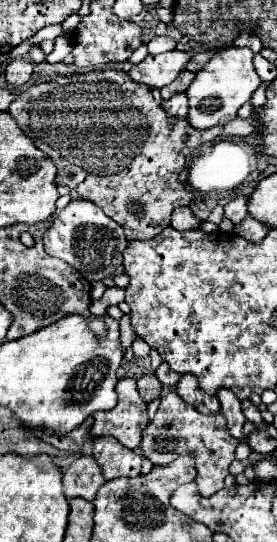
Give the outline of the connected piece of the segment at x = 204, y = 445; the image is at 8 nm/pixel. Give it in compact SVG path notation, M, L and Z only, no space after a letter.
M174 391L162 397L162 403L154 419L142 431L142 443L140 443L142 455L154 467L164 467L180 455L192 455L196 459L196 471L198 471L196 485L202 497L210 497L224 487L224 479L228 475L230 463L234 461L236 447L238 447L238 441L228 433L226 419L222 413L216 413L216 415L198 413L184 399L180 399L178 393Z

